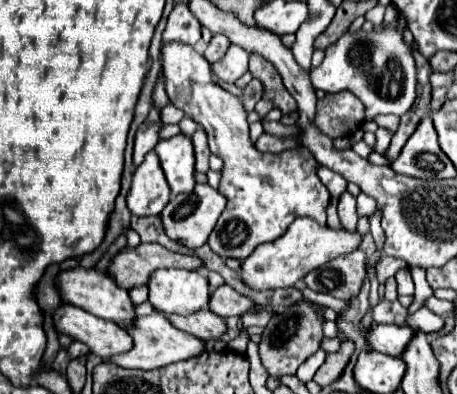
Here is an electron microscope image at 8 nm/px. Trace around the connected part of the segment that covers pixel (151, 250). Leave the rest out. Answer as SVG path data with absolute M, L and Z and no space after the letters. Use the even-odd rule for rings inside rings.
M139 244L137 248L125 246L115 254L107 274L121 288L145 286L147 276L157 268L183 268L197 270L201 268L201 260L191 254L171 252L161 244Z

